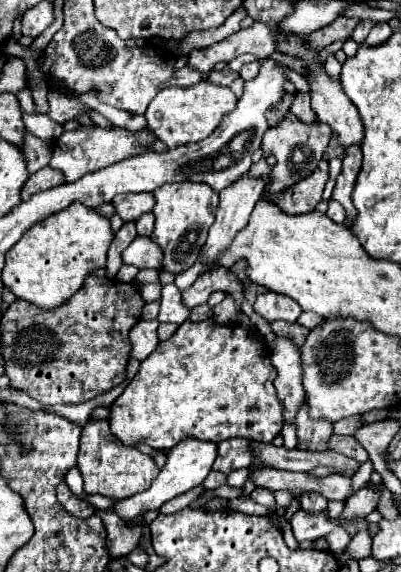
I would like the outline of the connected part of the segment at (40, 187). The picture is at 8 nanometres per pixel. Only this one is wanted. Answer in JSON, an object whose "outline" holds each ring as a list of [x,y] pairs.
{"outline":[[[44,167],[40,171],[36,171],[34,175],[28,177],[28,181],[22,187],[22,201],[30,199],[34,193],[44,191],[44,189],[52,189],[56,185],[62,185],[64,177],[62,171],[54,171],[52,167]]]}

